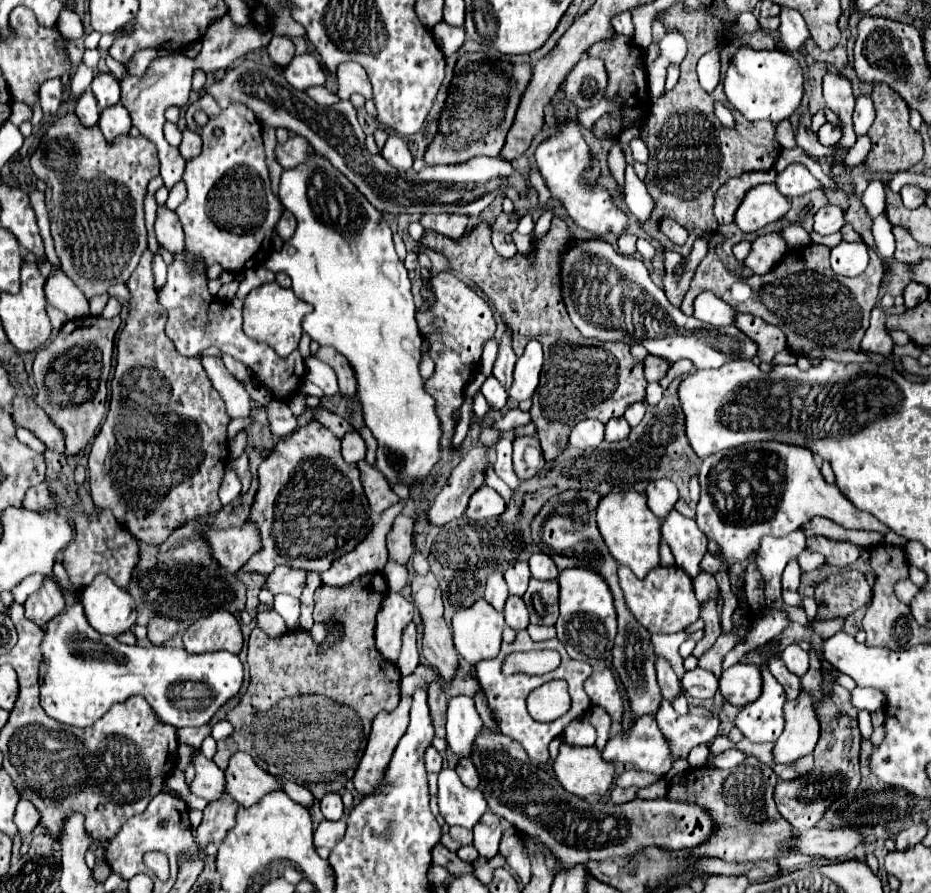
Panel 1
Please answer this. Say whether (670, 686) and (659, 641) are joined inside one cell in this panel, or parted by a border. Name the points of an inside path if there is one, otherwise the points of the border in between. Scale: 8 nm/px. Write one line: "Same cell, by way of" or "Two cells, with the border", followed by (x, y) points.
Two cells, with the border (657, 657), (662, 657), (668, 660), (669, 664), (672, 666), (672, 669), (676, 672), (676, 675), (680, 679)

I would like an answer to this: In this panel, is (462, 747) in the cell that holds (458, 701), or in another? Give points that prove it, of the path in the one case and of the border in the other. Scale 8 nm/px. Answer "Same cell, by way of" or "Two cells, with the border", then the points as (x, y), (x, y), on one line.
Same cell, by way of (457, 742)

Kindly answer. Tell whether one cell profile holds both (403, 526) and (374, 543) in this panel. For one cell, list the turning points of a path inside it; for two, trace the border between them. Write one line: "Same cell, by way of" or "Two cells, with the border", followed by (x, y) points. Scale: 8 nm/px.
Two cells, with the border (388, 561), (386, 537), (395, 518), (399, 517), (401, 513)

